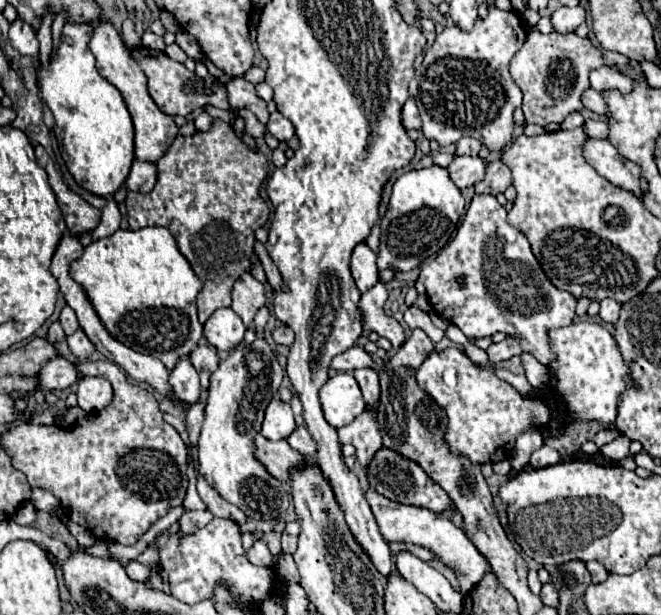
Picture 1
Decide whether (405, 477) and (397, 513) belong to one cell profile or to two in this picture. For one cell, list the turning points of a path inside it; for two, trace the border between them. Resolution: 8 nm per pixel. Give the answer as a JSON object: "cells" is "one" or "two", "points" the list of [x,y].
{"cells":"two","points":[[370,489],[385,496],[388,500],[410,506],[419,506],[432,510],[432,512],[444,514]]}

